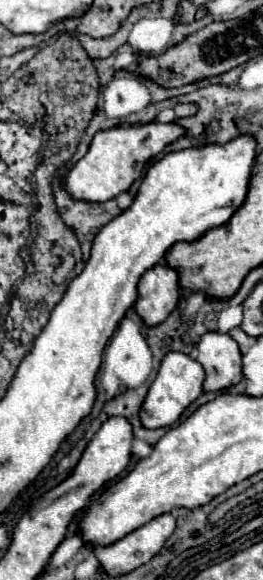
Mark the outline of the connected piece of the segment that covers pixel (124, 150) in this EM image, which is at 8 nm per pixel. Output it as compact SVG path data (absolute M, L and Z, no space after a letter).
M154 121L98 131L90 143L86 157L82 157L64 179L64 187L74 199L104 203L120 195L122 191L128 191L130 185L142 175L144 163L156 157L166 145L170 145L178 137L182 137L182 127L178 127L178 123L154 123Z

